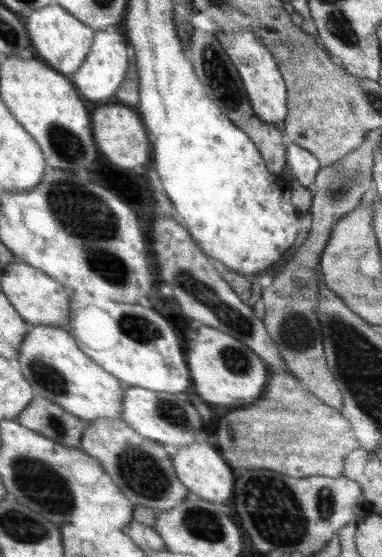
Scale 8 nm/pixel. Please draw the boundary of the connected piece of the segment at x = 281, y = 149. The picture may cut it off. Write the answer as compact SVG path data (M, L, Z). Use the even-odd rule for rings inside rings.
M195 27L191 39L192 43L188 43L186 53L190 57L190 63L197 75L197 78L204 85L207 96L218 109L229 117L235 126L238 126L246 135L254 142L259 149L261 156L265 159L267 169L274 173L282 175L287 165L287 140L283 135L283 131L275 125L262 121L252 109L251 103L244 91L243 81L237 73L237 69L226 55L225 49L220 45L214 33L204 32ZM230 73L230 79L228 79Z

